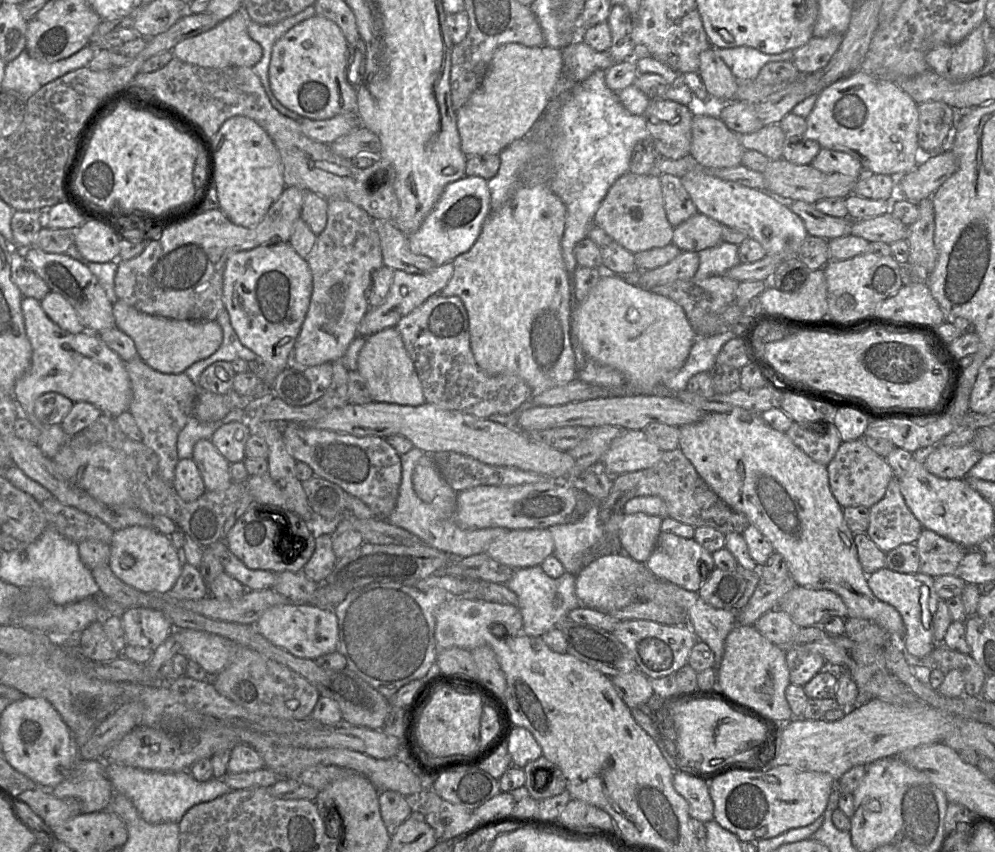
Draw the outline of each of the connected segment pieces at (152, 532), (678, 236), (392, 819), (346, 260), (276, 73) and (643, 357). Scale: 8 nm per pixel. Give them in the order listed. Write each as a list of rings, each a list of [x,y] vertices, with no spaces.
[[[133,526],[116,530],[109,543],[109,547],[110,558],[108,566],[115,576],[128,586],[147,594],[169,593],[178,580],[182,566],[185,563],[172,544],[170,537],[159,533],[154,527]]]
[[[695,213],[674,227],[672,243],[681,251],[699,252],[720,244],[723,225],[702,213]]]
[[[392,790],[379,791],[378,799],[381,817],[390,835],[395,832],[416,807],[415,802]]]
[[[341,199],[326,200],[326,227],[317,235],[311,252],[305,258],[312,274],[313,289],[308,311],[292,351],[290,365],[316,366],[343,359],[351,342],[358,335],[362,319],[371,308],[368,293],[372,285],[372,275],[383,265],[380,239],[373,225],[374,219],[352,202]]]
[[[316,14],[294,25],[272,48],[268,76],[273,95],[289,110],[312,120],[357,112],[357,89],[347,78],[350,47],[339,26],[323,16]]]
[[[603,272],[599,281],[591,289],[589,294],[582,301],[575,304],[571,317],[571,330],[580,342],[588,359],[591,359],[601,365],[616,369],[624,376],[625,383],[631,388],[631,390],[643,395],[653,395],[653,393],[656,393],[657,388],[662,385],[662,380],[665,379],[665,375],[679,370],[685,364],[690,349],[697,338],[684,309],[675,301],[664,295],[644,290],[640,286],[629,283],[626,278],[608,272]]]

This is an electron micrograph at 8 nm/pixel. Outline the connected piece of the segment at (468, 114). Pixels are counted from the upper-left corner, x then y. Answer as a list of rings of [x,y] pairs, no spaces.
[[[520,43],[499,46],[491,59],[488,70],[468,101],[456,110],[457,129],[461,150],[467,157],[499,155],[513,141],[531,134],[546,111],[556,92],[556,85],[563,75],[562,49],[550,46],[528,47]]]

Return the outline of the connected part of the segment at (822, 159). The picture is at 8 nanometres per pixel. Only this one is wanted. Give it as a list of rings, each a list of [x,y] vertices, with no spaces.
[[[822,148],[811,164],[824,173],[840,173],[858,179],[864,175],[861,162],[843,151]]]

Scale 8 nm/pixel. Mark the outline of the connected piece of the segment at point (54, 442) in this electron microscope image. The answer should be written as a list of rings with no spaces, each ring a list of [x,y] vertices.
[[[32,297],[22,298],[21,309],[32,357],[27,371],[15,382],[13,398],[20,414],[39,429],[38,447],[46,457],[52,459],[69,437],[62,429],[61,423],[43,424],[36,418],[35,400],[44,393],[56,392],[73,403],[89,402],[102,413],[116,417],[128,411],[131,401],[130,380],[125,362],[97,333],[86,330],[73,334],[61,329],[43,311],[40,301]]]

